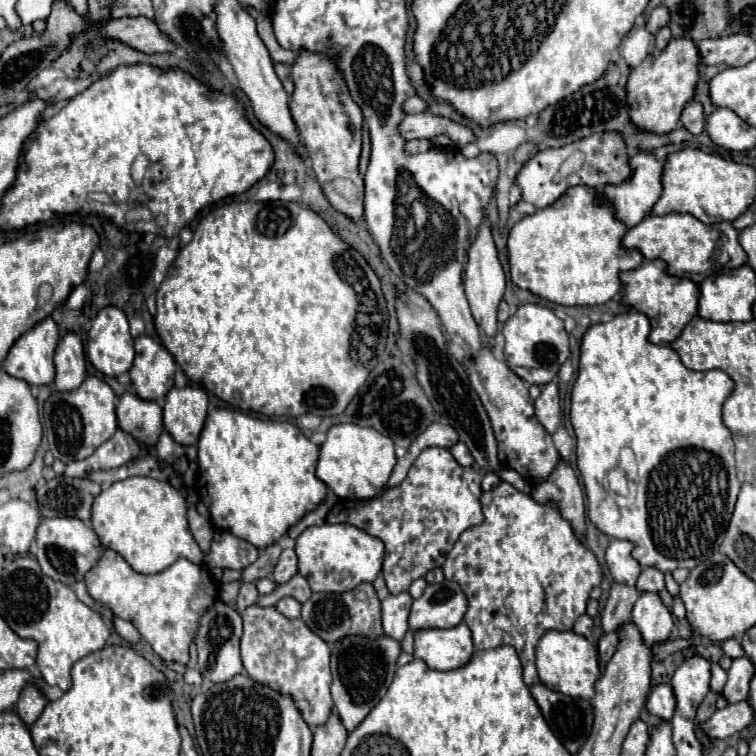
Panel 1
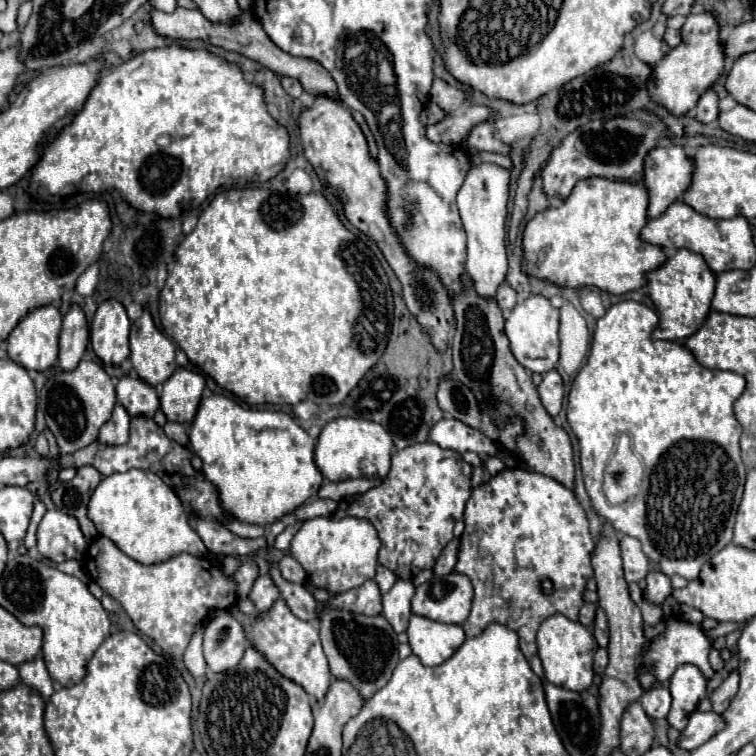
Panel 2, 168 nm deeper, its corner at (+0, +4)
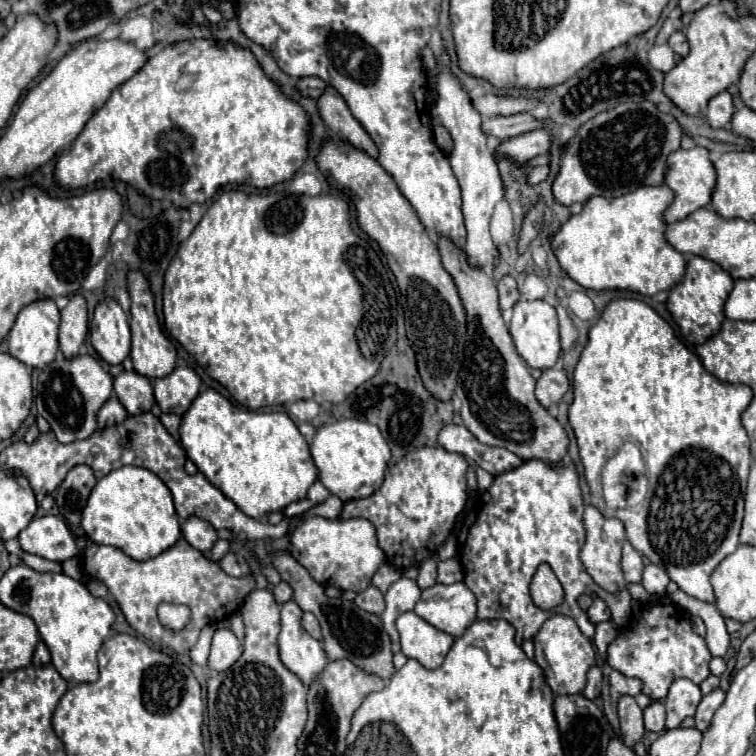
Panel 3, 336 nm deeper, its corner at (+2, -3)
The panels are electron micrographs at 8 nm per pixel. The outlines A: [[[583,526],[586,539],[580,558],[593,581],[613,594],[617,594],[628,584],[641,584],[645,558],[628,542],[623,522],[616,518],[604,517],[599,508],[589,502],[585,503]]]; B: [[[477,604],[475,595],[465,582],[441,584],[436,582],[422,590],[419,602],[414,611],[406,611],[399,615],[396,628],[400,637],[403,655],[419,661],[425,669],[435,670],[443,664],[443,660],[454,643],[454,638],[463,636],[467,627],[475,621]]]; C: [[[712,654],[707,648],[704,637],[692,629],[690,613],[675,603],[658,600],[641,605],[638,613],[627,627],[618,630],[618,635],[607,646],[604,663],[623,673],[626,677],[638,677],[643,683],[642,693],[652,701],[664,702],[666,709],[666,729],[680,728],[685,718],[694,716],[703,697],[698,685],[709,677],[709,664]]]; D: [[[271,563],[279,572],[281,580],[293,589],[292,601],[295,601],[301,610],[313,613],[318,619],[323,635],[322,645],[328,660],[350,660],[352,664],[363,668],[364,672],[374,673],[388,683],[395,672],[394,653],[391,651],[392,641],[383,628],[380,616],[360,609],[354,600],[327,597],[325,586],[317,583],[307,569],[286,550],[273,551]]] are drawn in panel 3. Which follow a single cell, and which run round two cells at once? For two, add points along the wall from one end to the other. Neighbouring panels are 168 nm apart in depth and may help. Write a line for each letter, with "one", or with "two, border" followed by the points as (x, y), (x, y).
A: two, border (627, 542), (622, 547), (620, 559), (620, 567), (627, 584)
B: two, border (413, 611), (428, 623), (454, 637)
C: two, border (697, 685), (686, 677), (675, 679), (668, 686), (663, 700)
D: one

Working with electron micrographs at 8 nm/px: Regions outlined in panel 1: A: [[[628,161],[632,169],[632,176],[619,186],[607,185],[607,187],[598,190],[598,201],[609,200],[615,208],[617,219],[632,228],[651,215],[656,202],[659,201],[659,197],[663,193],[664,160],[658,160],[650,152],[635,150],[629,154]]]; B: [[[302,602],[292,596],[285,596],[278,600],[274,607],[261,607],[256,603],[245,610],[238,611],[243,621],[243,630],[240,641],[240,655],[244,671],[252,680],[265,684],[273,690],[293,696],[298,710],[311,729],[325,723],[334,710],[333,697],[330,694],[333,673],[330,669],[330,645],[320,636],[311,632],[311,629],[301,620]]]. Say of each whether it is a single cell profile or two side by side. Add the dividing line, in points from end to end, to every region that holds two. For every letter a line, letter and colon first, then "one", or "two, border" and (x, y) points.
A: one
B: two, border (273, 607), (286, 617), (299, 618)

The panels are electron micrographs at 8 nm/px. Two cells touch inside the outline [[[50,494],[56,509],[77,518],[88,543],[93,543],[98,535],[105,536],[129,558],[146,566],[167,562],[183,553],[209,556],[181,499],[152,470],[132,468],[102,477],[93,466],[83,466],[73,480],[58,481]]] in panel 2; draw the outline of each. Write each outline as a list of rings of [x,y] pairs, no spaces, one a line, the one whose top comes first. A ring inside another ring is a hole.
[[[83,466],[78,468],[73,480],[58,481],[50,492],[56,509],[77,518],[81,532],[88,543],[93,543],[98,537],[97,529],[88,517],[88,505],[101,480],[102,474],[97,469],[93,466]]]
[[[132,468],[102,477],[90,498],[88,517],[98,535],[109,538],[129,558],[146,566],[167,562],[183,553],[209,556],[205,543],[190,523],[190,515],[182,506],[181,499],[152,470]]]

